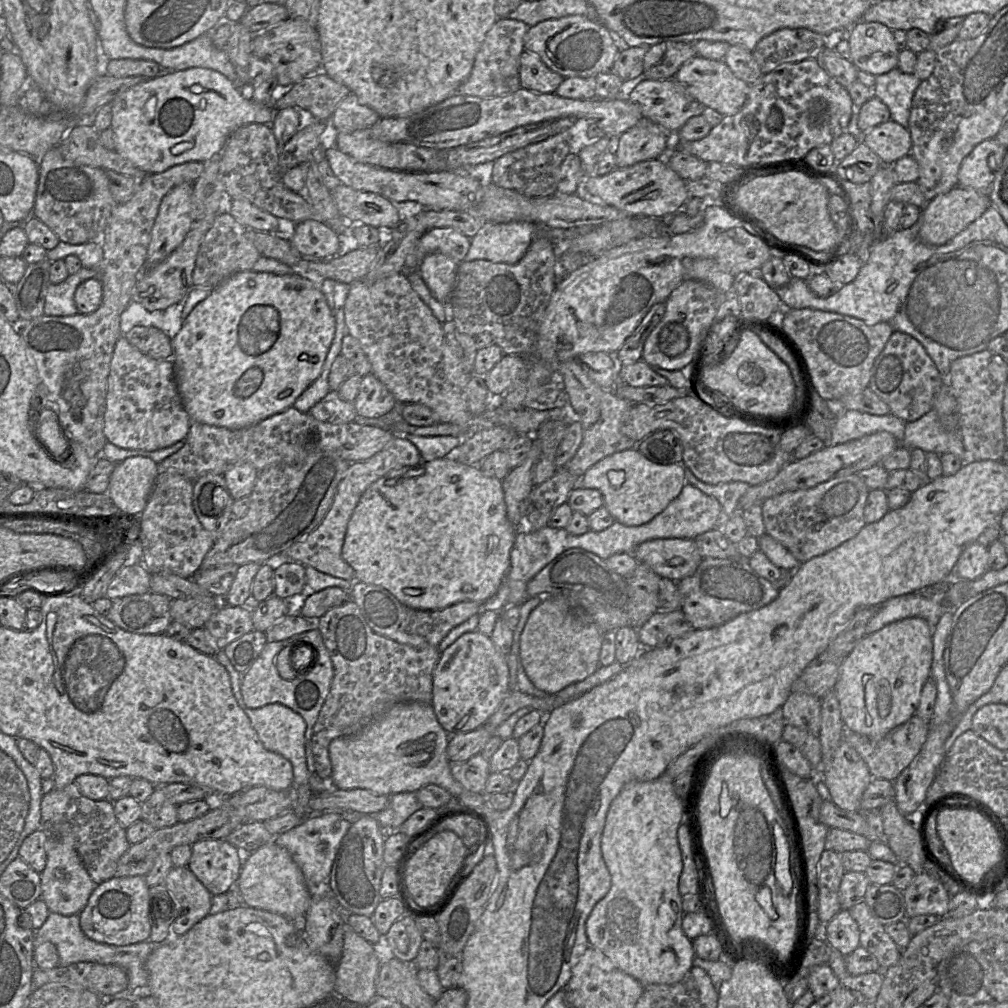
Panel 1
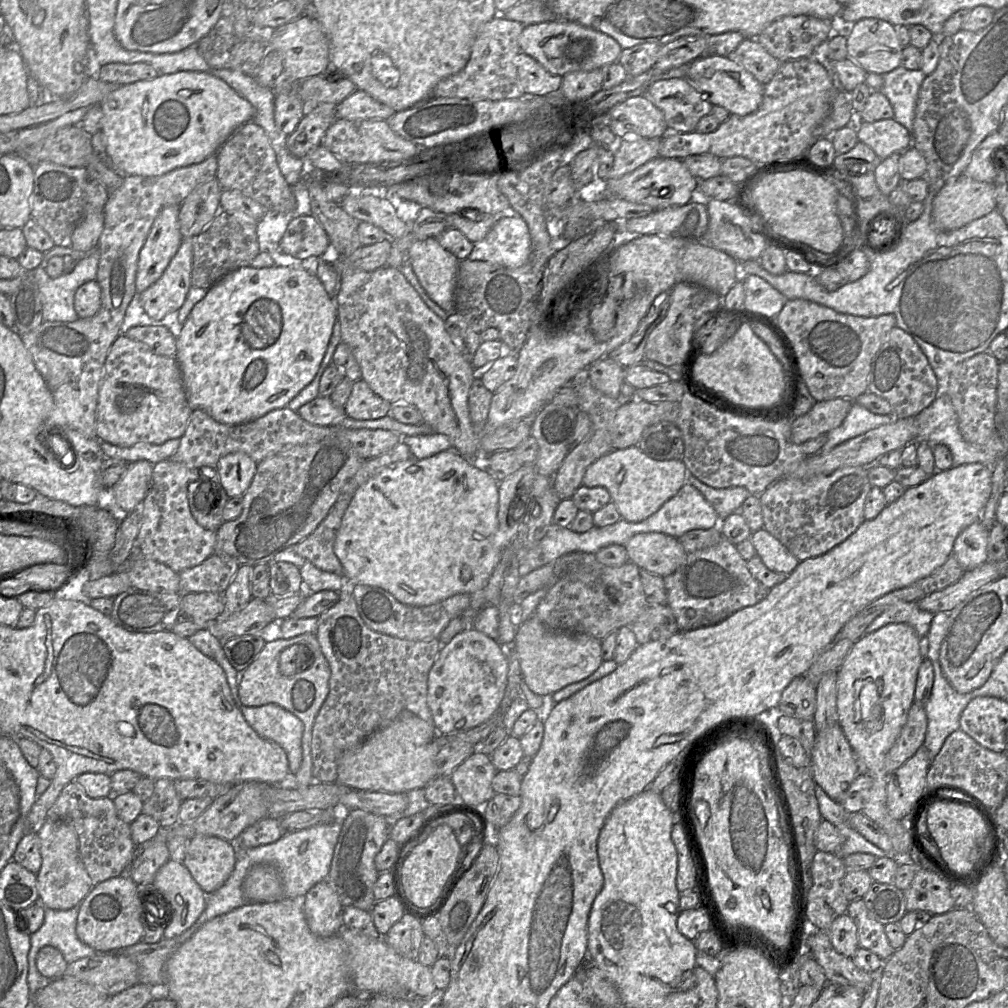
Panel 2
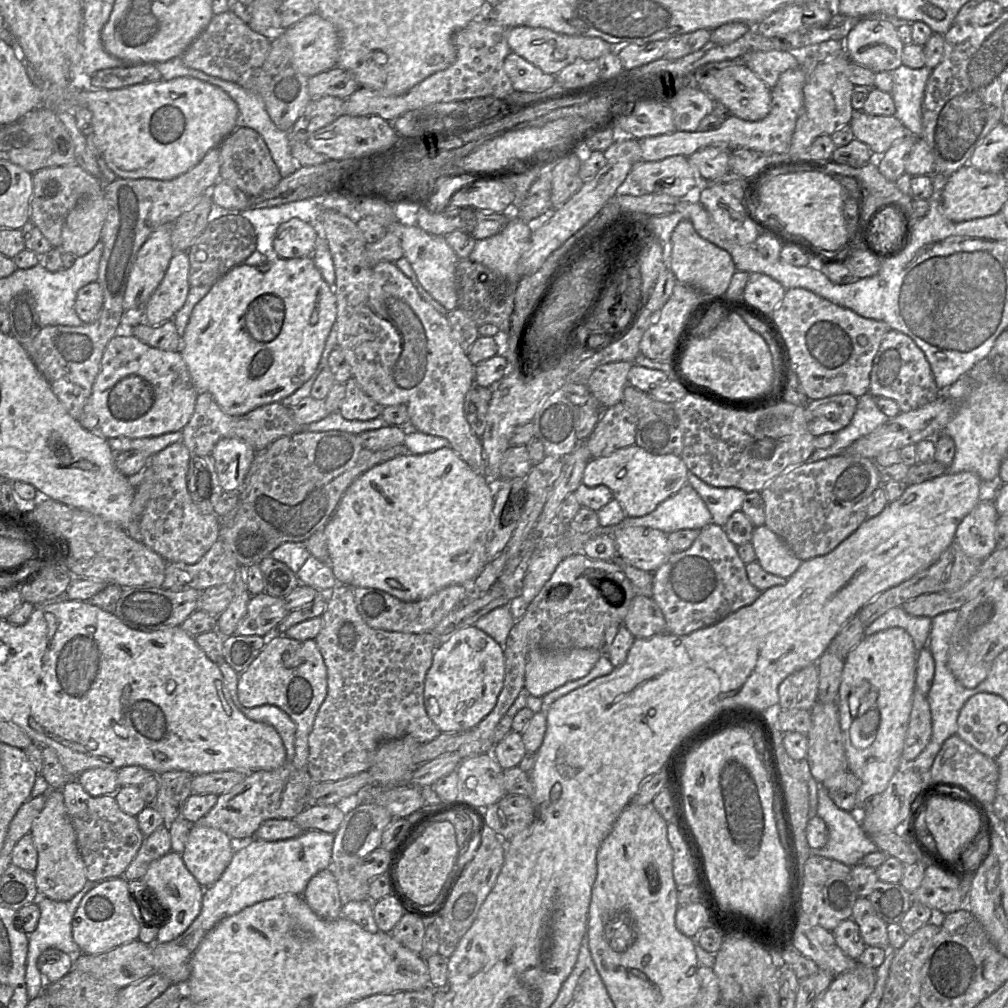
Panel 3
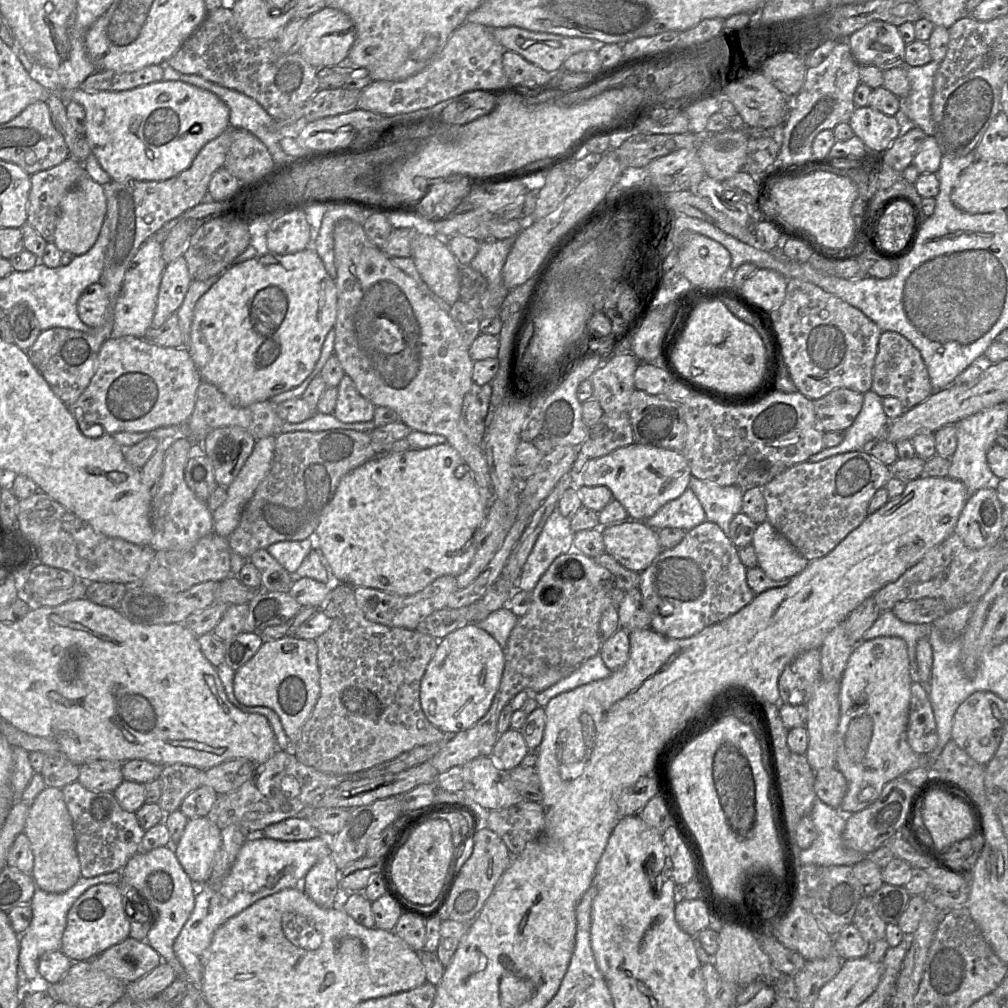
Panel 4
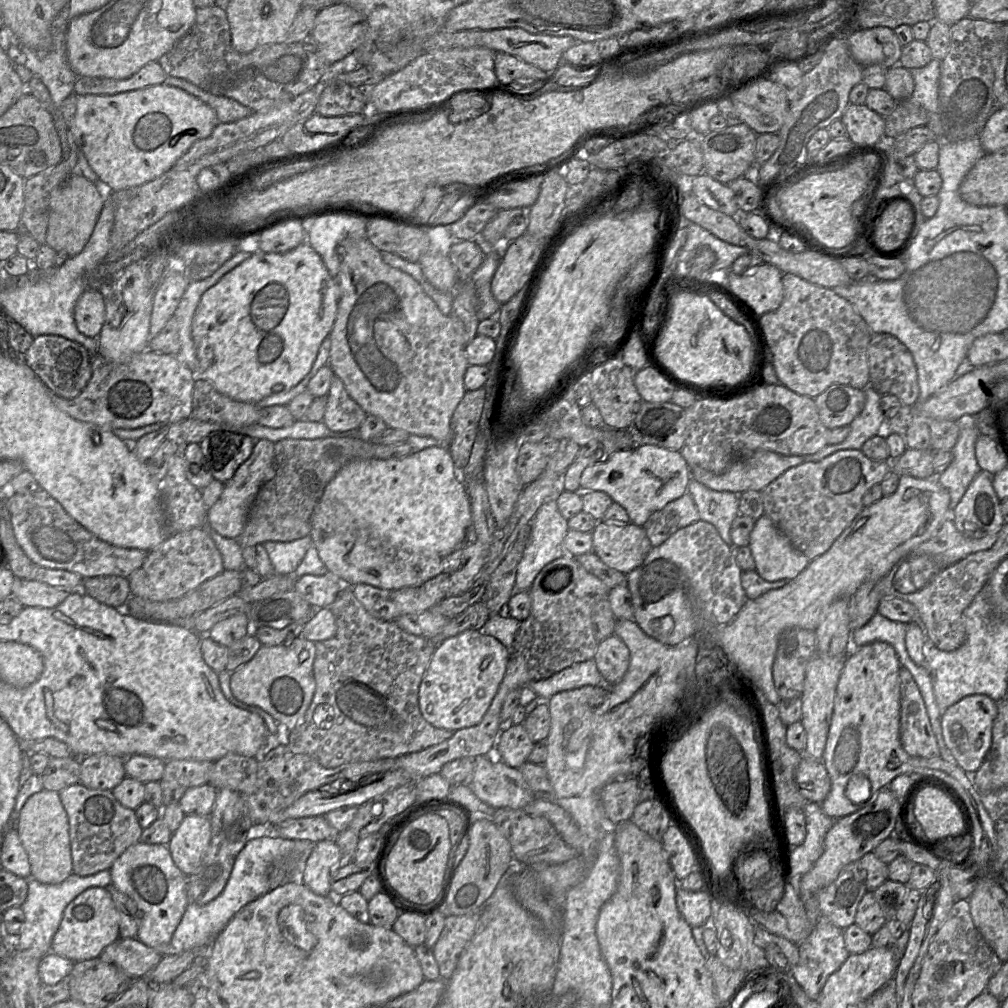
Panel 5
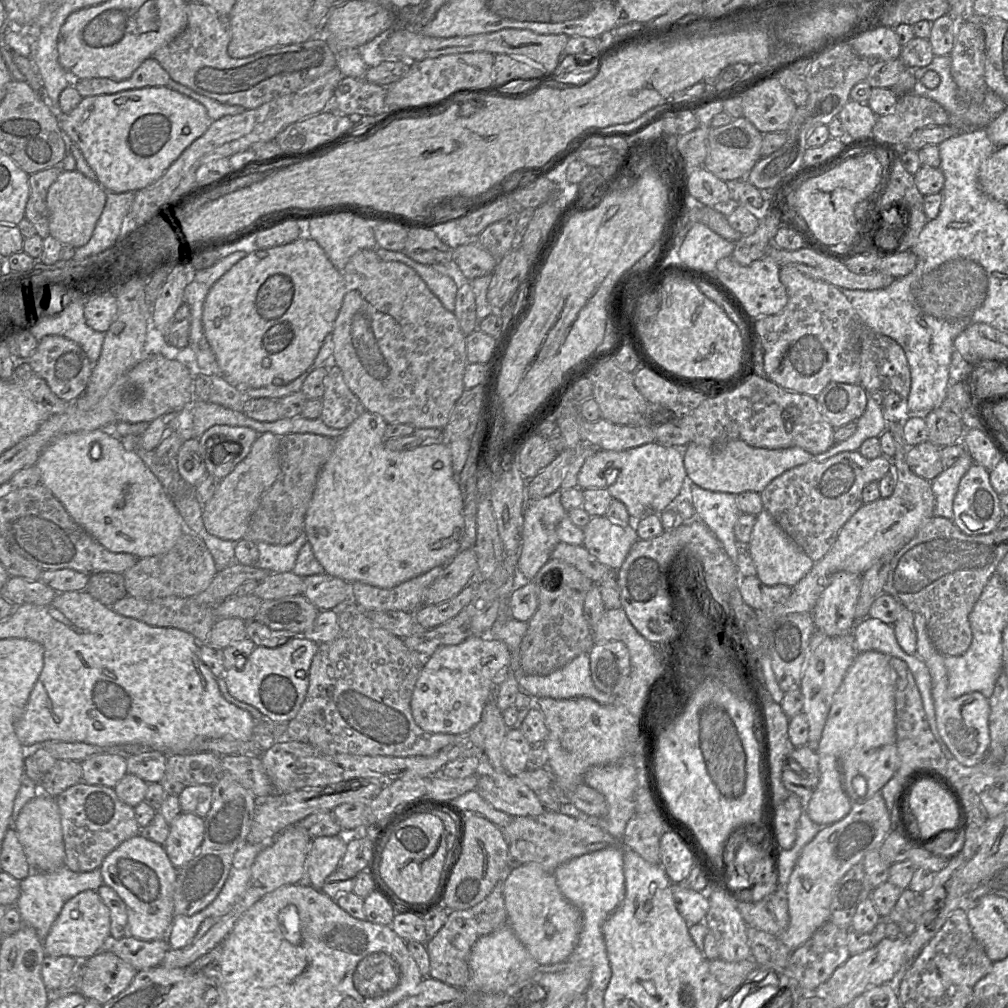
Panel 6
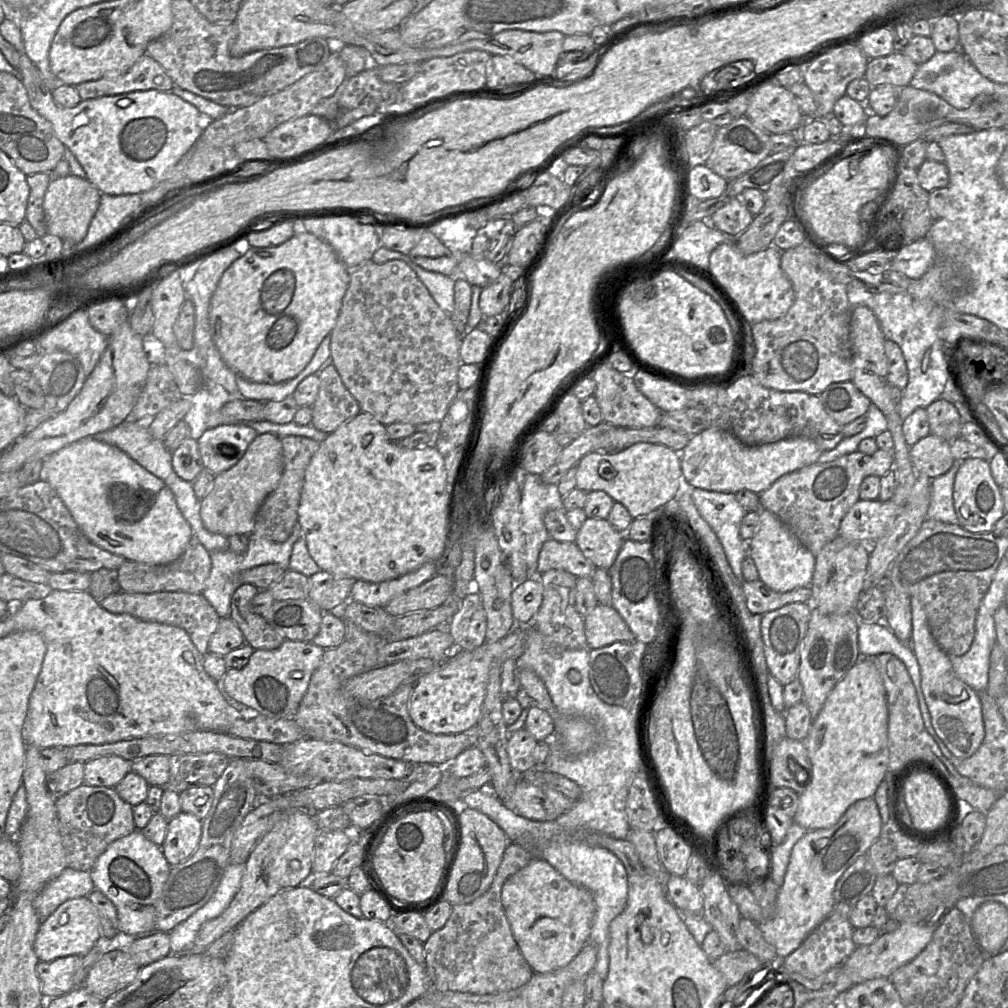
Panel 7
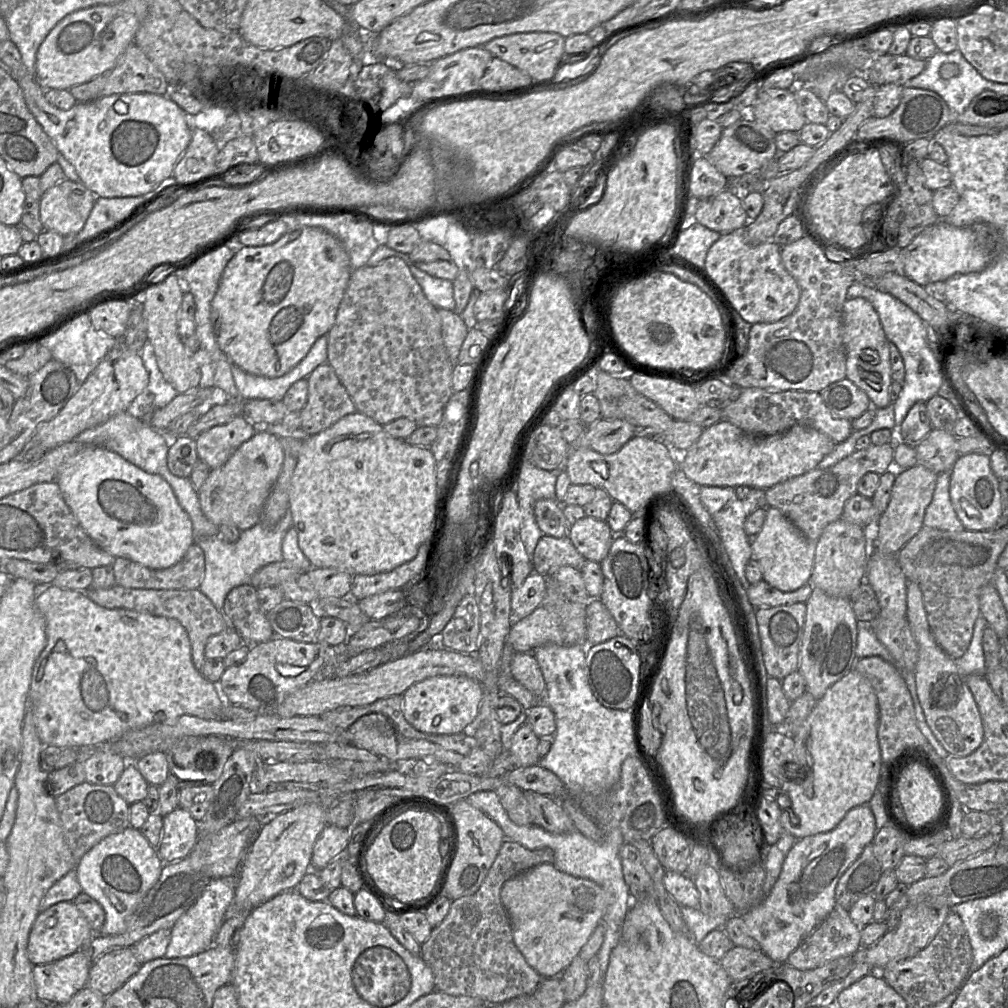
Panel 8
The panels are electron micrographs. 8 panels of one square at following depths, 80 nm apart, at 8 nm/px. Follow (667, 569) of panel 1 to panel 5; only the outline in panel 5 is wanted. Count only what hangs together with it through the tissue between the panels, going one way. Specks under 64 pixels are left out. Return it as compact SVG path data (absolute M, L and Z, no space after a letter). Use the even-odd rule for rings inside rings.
M598 521L592 531L593 551L609 567L629 574L652 548L644 526Z

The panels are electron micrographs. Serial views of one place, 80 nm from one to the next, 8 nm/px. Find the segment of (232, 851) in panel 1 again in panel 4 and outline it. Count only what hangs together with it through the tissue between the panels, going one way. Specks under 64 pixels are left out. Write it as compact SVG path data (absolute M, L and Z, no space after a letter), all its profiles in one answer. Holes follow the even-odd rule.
M211 816L188 819L179 842L173 845L175 855L184 871L196 884L209 881L214 864L214 858L221 846L221 830Z

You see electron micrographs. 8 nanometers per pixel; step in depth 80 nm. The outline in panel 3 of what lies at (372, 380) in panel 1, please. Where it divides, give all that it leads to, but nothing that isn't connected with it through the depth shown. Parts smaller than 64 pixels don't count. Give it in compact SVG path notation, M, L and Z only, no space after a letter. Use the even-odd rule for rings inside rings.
M350 378L345 384L346 393L339 408L345 419L367 421L381 416L385 406L369 397L354 378Z

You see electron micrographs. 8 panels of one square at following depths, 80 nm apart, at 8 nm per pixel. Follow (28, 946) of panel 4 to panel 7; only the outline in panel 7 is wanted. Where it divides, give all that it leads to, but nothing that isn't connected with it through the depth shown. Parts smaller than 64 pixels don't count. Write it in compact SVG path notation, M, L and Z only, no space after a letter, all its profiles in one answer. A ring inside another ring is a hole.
M65 868L59 876L48 882L34 900L40 923L69 899L85 897L95 889L90 871Z

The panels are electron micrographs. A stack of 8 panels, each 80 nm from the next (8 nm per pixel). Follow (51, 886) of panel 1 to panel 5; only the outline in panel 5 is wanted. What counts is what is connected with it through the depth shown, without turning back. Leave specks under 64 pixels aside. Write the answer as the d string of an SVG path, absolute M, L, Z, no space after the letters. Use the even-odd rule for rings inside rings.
M43 789L30 796L21 811L14 815L13 827L19 832L22 845L28 854L31 878L43 884L59 884L73 873L68 816L59 792Z

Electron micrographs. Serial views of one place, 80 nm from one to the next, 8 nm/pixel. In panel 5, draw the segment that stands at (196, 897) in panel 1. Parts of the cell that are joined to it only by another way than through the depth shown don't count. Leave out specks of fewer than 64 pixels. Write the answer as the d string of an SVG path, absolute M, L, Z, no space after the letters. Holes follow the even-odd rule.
M139 841L128 847L109 870L112 885L118 891L129 896L136 903L138 909L143 912L143 918L136 938L148 947L157 950L163 956L168 955L173 934L189 904L187 897L188 876L175 865L168 845L145 844Z

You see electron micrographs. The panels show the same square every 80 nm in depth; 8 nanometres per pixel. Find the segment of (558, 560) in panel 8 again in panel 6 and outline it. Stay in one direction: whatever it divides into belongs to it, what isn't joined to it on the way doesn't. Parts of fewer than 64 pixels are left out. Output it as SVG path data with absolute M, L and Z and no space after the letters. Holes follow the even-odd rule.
M559 542L553 550L551 558L574 566L595 584L599 584L609 577L611 571L617 571L602 564L583 545L577 546Z

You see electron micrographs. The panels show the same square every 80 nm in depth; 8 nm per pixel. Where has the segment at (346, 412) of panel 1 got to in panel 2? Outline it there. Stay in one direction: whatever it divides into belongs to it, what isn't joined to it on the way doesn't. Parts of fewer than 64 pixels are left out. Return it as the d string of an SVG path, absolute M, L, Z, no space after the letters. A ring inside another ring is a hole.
M318 396L301 406L297 413L307 422L319 426L338 426L345 414L343 407L333 404L329 397Z

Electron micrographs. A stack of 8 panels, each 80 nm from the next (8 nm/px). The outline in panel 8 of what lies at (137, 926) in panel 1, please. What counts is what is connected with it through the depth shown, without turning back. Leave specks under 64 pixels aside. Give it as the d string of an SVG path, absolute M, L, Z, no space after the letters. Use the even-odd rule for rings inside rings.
M73 901L59 902L38 914L29 934L27 955L34 966L48 964L82 949L92 937L93 930Z

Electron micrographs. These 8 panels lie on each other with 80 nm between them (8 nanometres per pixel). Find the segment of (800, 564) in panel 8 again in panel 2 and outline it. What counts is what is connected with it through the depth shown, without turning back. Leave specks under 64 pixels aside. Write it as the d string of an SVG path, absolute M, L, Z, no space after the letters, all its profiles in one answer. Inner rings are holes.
M765 528L753 532L750 538L756 554L771 571L791 574L798 566L800 561Z

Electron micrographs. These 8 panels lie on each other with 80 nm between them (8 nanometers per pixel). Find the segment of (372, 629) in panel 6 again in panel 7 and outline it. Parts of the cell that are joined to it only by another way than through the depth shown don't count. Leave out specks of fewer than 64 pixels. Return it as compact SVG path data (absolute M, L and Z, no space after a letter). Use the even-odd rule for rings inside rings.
M343 620L343 621L345 622L345 628L346 628L344 641L337 647L325 649L321 662L313 672L312 677L310 679L310 683L308 685L308 689L298 706L296 713L294 714L294 720L303 729L306 737L310 737L312 739L317 739L317 740L329 741L329 742L340 742L345 745L356 747L367 754L378 754L387 758L402 760L412 764L429 763L429 764L439 765L441 767L447 766L465 749L471 746L476 746L475 728L473 731L464 731L458 734L432 734L420 729L414 724L414 722L409 716L408 701L415 684L401 684L391 695L376 700L361 699L347 693L344 690L344 682L356 675L362 674L377 667L381 667L382 665L378 665L378 650L380 649L381 646L384 645L384 640L395 640L395 639L383 639L374 633L369 633L364 631L363 629L359 628L349 620Z

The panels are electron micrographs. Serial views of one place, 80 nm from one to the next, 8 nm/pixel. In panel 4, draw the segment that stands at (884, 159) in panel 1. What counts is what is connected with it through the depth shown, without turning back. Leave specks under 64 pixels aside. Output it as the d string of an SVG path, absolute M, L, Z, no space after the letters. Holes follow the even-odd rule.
M869 106L856 107L848 123L871 157L880 156L903 132L896 116L887 116Z

